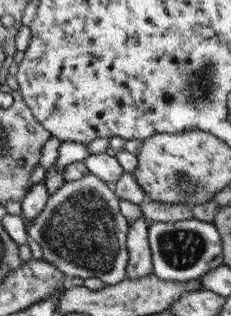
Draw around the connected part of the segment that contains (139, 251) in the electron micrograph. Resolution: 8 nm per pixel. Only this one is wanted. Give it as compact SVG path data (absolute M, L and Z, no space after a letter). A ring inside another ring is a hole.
M146 219L130 223L126 236L127 261L125 278L142 278L152 273L153 263L147 241Z

